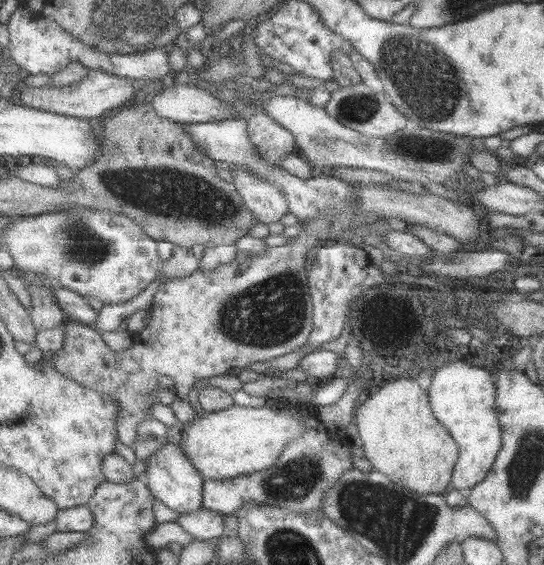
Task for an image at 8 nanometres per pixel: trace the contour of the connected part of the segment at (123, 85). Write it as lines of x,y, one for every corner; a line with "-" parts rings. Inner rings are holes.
91,69
90,74
82,81
66,87
28,86
20,94
20,103
33,109
90,120
102,117
112,109
124,108
130,104
134,95
136,95
136,88
130,78
121,78
116,74
106,73
102,69

